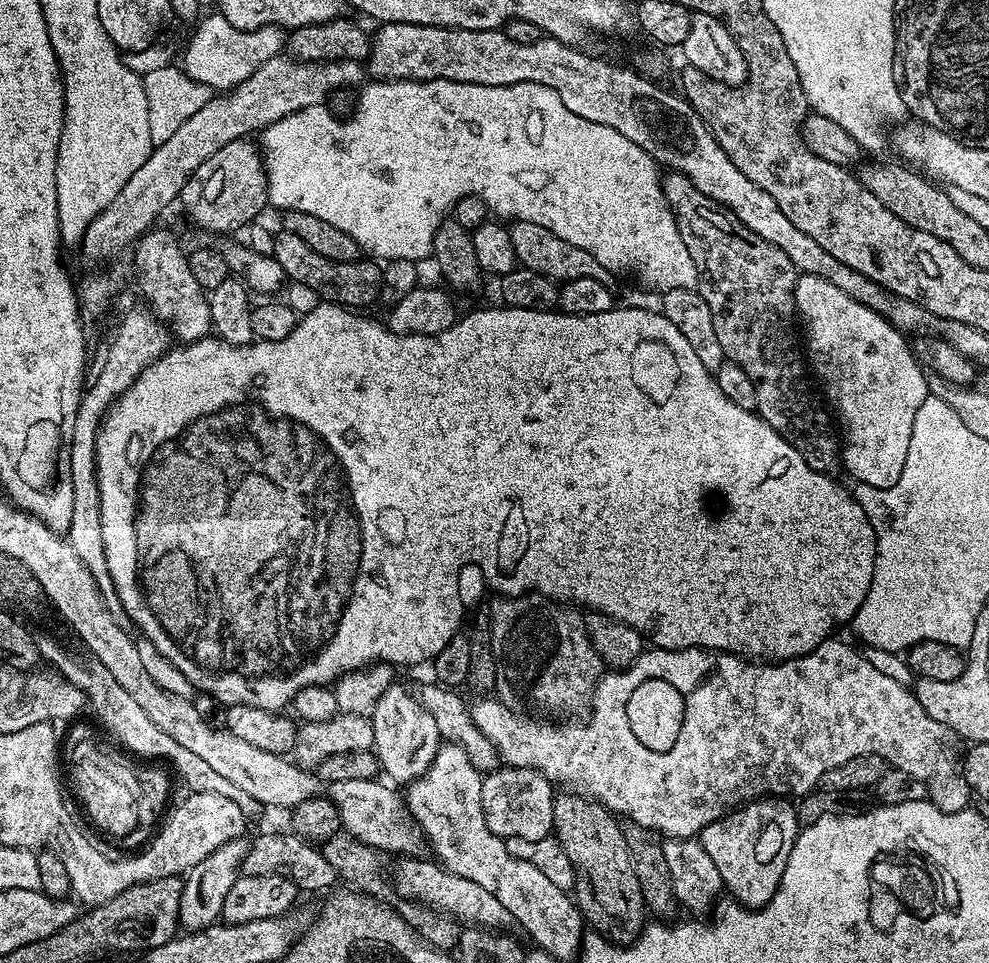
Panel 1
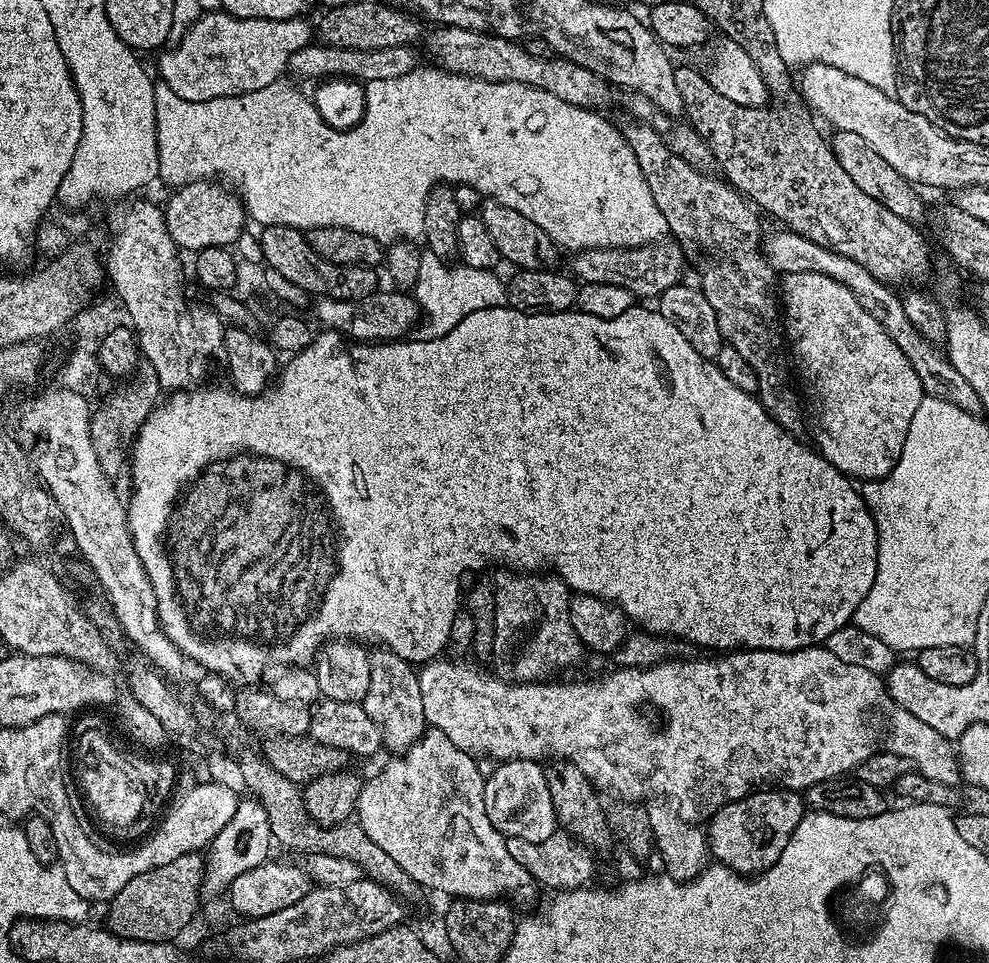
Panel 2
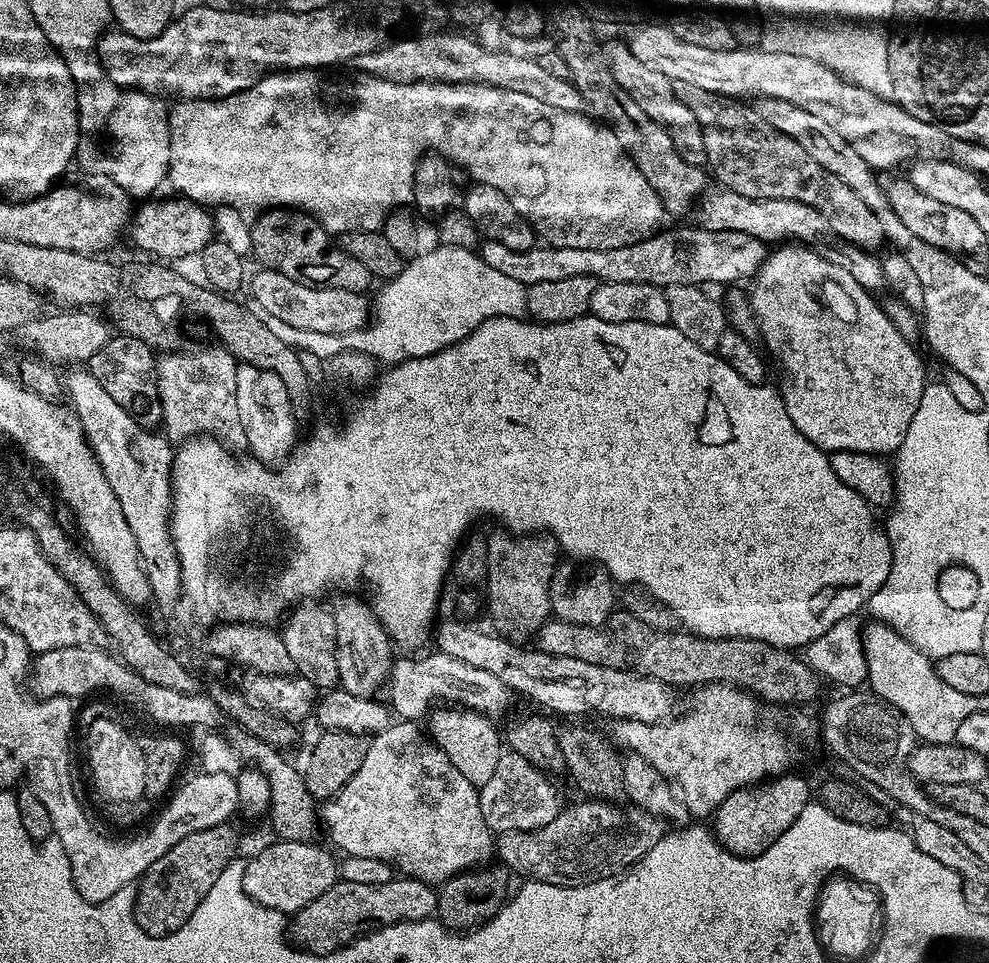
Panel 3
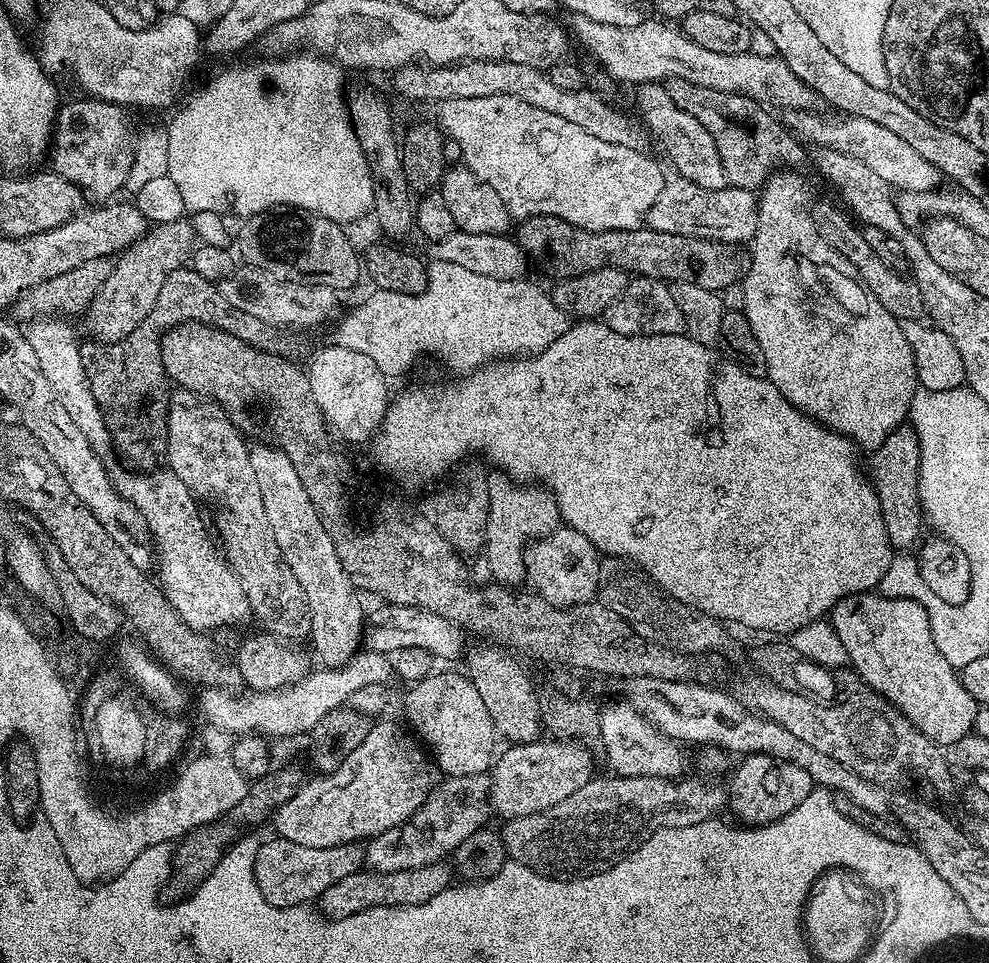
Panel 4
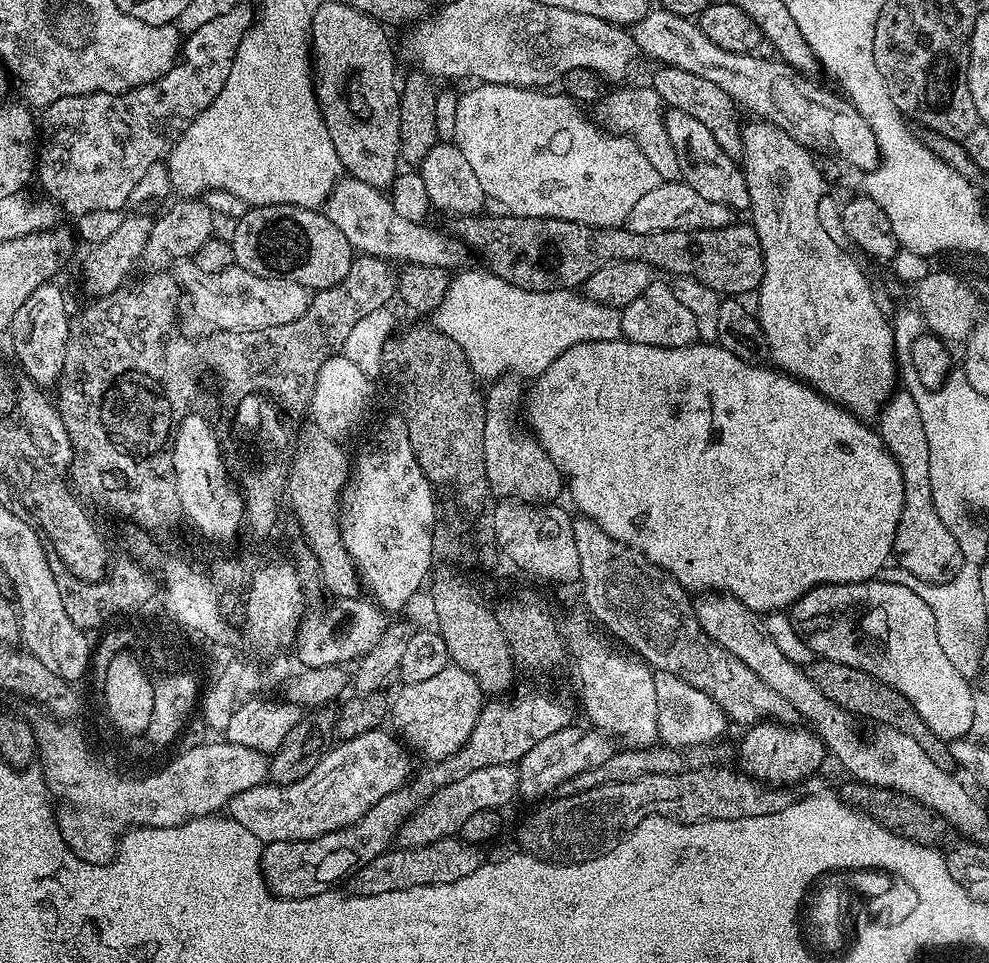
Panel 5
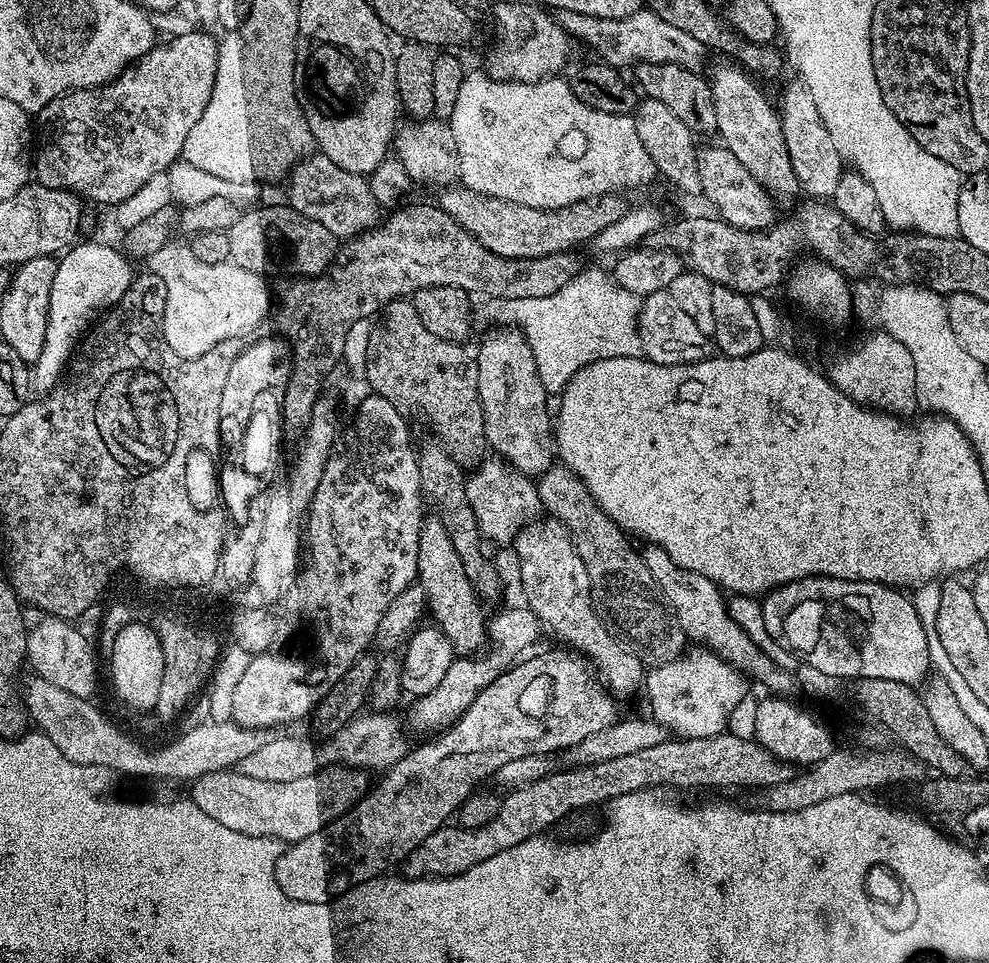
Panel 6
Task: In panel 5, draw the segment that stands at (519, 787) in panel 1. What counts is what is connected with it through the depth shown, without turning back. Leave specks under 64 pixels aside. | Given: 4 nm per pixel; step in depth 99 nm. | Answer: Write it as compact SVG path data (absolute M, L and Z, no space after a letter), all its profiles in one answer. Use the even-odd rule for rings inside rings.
M569 726L558 730L558 734L550 734L538 746L534 746L518 761L516 773L518 774L519 795L528 800L543 801L551 797L552 791L563 789L564 783L586 770L594 770L594 766L602 766L606 758L610 758L614 751L614 741L605 732L591 726L575 728Z

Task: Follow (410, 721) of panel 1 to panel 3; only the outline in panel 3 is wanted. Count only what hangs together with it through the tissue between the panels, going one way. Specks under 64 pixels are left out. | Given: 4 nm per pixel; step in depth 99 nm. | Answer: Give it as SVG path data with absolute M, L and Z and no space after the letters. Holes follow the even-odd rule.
M341 595L332 612L332 622L336 633L336 671L338 680L347 691L357 694L372 694L380 683L389 679L394 663L394 645L372 609L361 599L352 600L349 595Z

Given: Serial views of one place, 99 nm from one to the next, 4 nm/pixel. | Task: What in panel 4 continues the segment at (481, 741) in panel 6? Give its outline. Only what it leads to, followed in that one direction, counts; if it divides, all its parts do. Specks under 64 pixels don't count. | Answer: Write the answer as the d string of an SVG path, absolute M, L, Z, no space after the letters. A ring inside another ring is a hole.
M265 839L260 845L254 862L254 878L258 882L258 890L262 890L262 898L266 898L266 902L270 902L276 908L289 908L299 904L311 905L319 901L321 894L330 890L334 882L342 882L342 878L350 878L350 874L364 868L364 848L359 843L315 848L314 846L298 846L298 842L289 840L271 839L268 841Z

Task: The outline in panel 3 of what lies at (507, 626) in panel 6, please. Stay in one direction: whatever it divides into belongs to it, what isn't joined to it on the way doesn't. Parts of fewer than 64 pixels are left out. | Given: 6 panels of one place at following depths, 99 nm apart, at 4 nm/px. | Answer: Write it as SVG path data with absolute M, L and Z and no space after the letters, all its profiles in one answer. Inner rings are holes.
M442 706L431 711L428 732L440 749L450 758L459 771L471 784L480 787L490 782L498 758L504 753L504 744L489 717L480 712L470 711L460 706ZM441 708L440 710L438 710Z

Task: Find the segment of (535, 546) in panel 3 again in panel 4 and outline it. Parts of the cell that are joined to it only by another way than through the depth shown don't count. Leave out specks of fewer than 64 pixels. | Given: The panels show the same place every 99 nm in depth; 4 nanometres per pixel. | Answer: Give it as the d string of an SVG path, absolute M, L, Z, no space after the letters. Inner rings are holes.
M499 470L489 471L488 493L490 518L486 518L482 555L490 562L495 583L505 586L523 585L526 580L524 549L561 527L560 507L556 496L547 487L537 486L532 482L517 482Z

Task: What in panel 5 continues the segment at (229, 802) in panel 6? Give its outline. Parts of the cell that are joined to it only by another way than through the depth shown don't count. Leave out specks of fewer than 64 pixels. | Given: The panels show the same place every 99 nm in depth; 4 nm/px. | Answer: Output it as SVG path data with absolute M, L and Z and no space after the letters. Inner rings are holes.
M373 730L329 747L318 766L314 766L314 770L310 770L310 774L306 774L306 778L298 782L265 782L258 786L250 786L250 790L242 790L242 794L234 794L232 801L226 805L227 815L234 822L238 822L238 826L250 830L250 834L254 834L254 838L258 838L263 845L287 840L313 840L322 834L330 834L334 830L342 830L358 822L358 818L362 818L366 810L370 810L382 798L386 798L386 794L409 783L414 772L412 760L408 757L409 749L391 731L380 731Z

